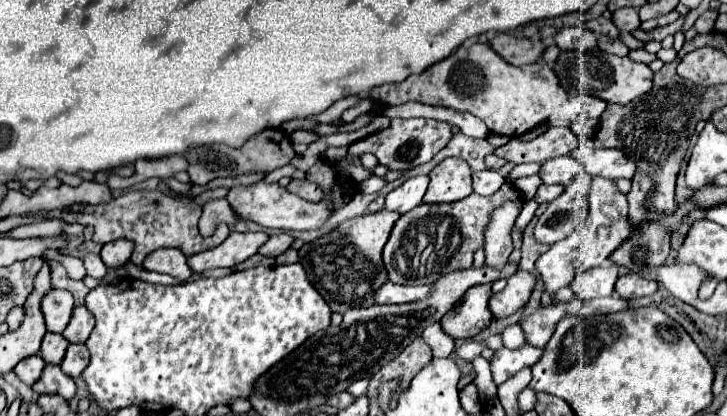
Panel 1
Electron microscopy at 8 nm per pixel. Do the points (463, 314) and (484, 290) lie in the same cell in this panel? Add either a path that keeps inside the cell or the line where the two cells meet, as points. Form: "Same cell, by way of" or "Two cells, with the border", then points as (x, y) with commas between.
Same cell, by way of (477, 306)

